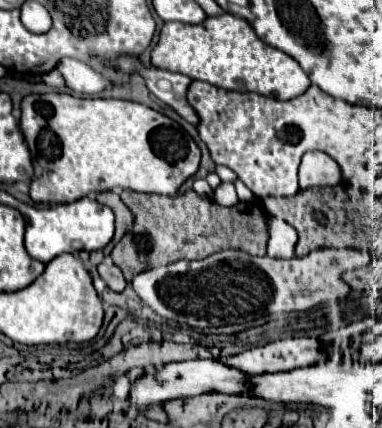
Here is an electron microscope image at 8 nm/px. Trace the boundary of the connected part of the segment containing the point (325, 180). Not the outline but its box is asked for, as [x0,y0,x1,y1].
[299,152,341,186]

